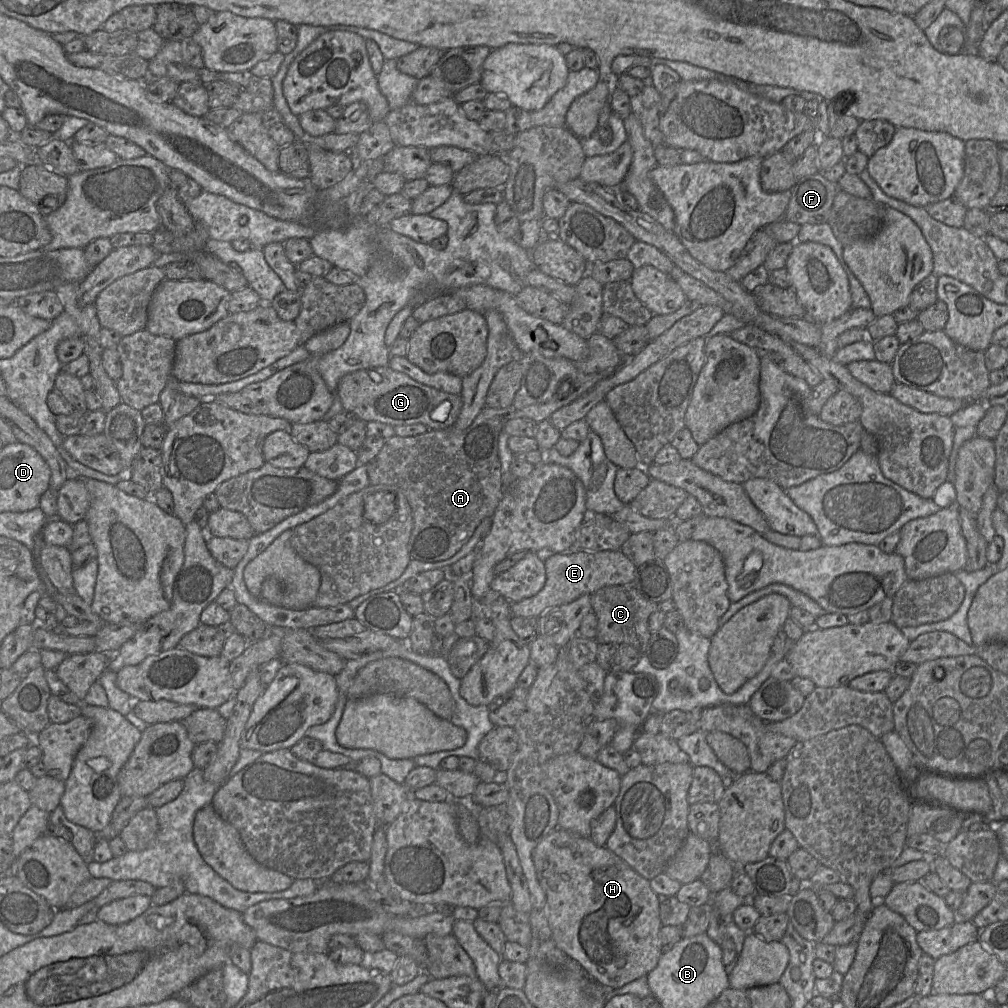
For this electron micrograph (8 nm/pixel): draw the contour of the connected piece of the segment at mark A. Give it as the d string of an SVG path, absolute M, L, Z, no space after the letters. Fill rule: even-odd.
M541 403L526 406L523 408L516 408L514 406L509 406L507 408L492 408L485 406L476 418L471 422L471 424L463 430L457 430L455 428L445 428L445 429L433 429L427 432L415 436L391 436L385 440L385 443L379 453L368 463L365 464L369 481L371 485L392 485L398 487L402 490L406 496L409 505L412 510L413 518L413 528L409 539L409 555L411 559L419 560L422 562L439 562L442 560L447 560L455 555L462 546L471 538L475 529L480 524L480 522L485 518L492 518L496 507L503 497L503 484L502 484L502 474L501 474L501 463L498 453L498 437L503 429L504 424L516 418L531 418L536 422L541 422L545 419L549 419L550 416L555 412L553 408L548 408L548 406L554 403Z

